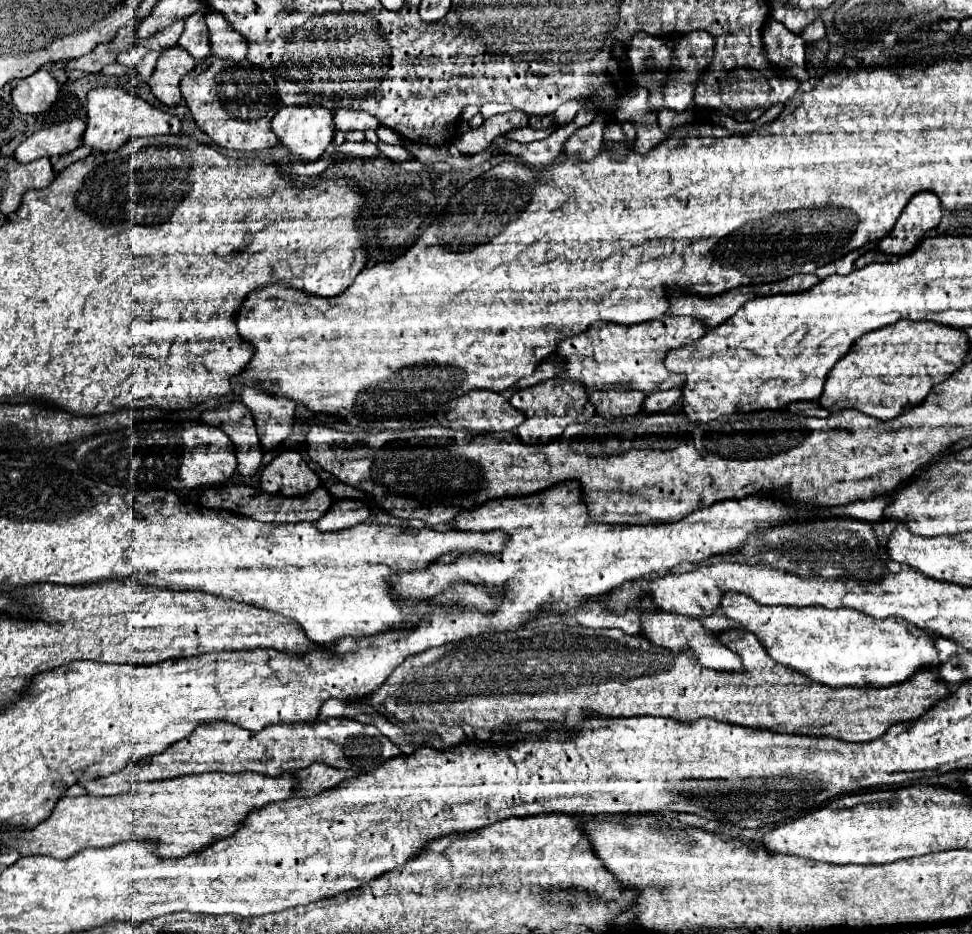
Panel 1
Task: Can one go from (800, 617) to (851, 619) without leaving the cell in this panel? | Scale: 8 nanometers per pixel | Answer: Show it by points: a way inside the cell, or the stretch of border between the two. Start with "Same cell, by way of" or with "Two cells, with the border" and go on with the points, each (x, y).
Same cell, by way of (822, 616), (844, 616), (852, 617)

